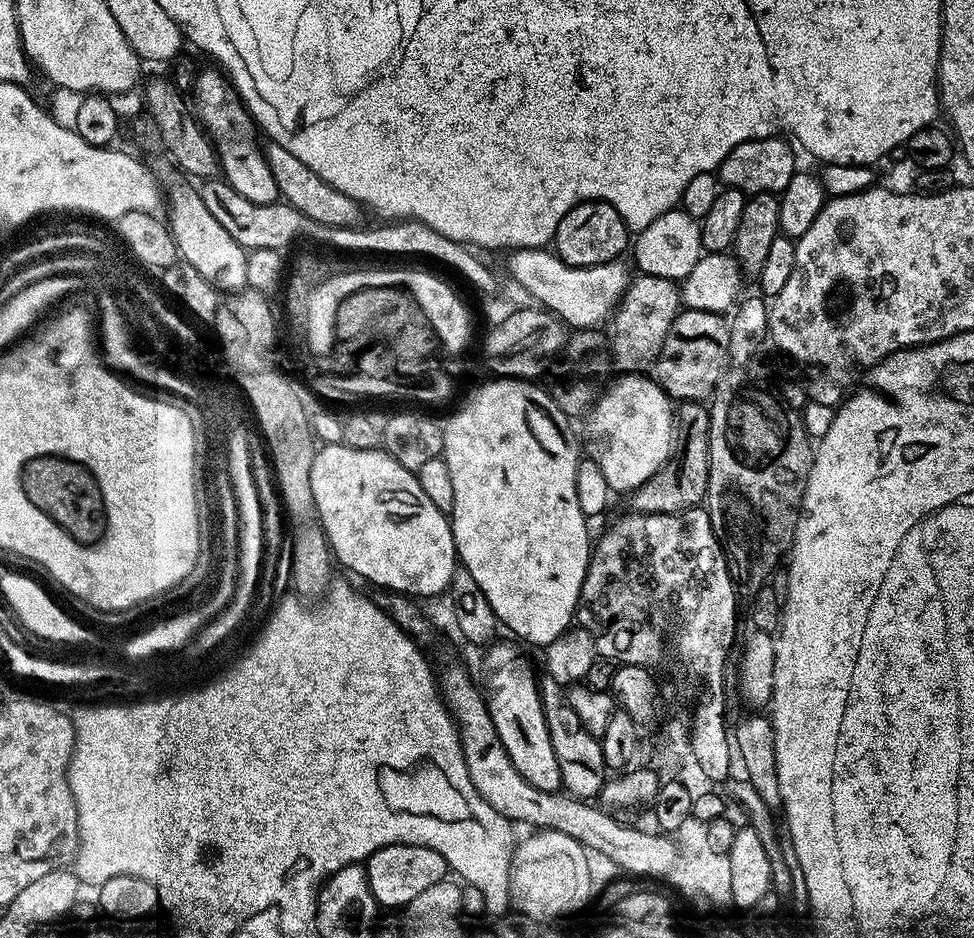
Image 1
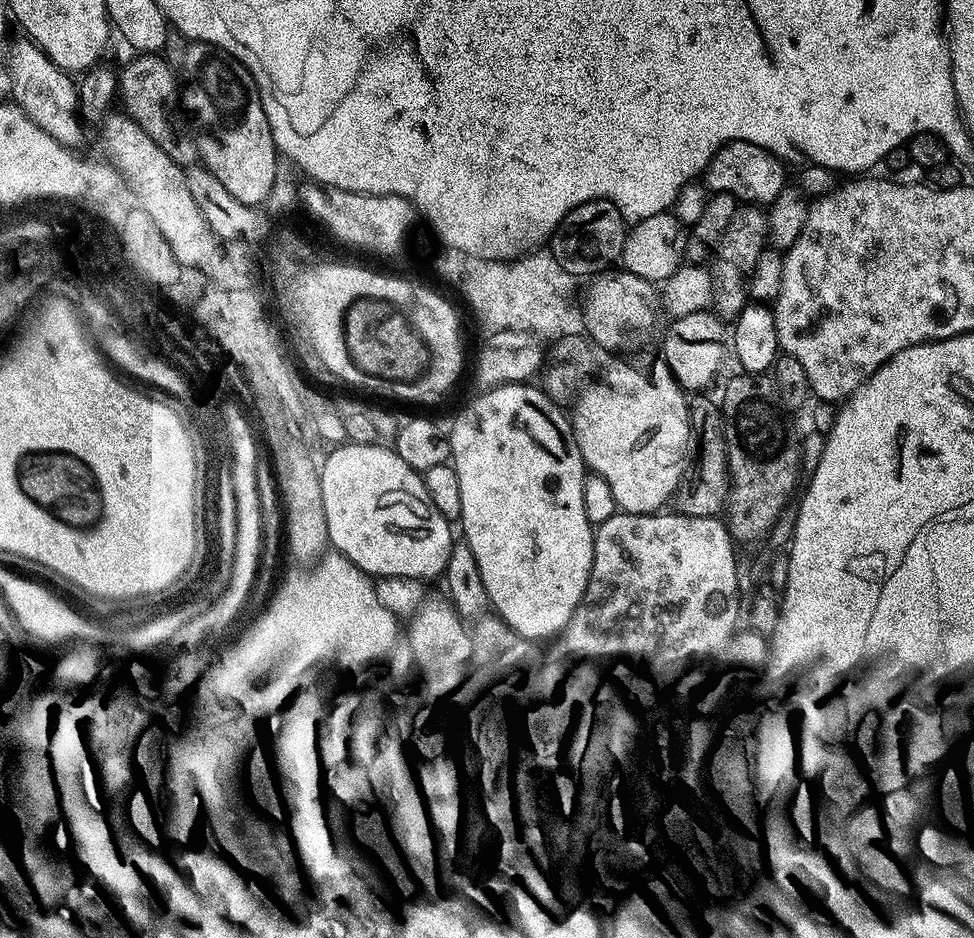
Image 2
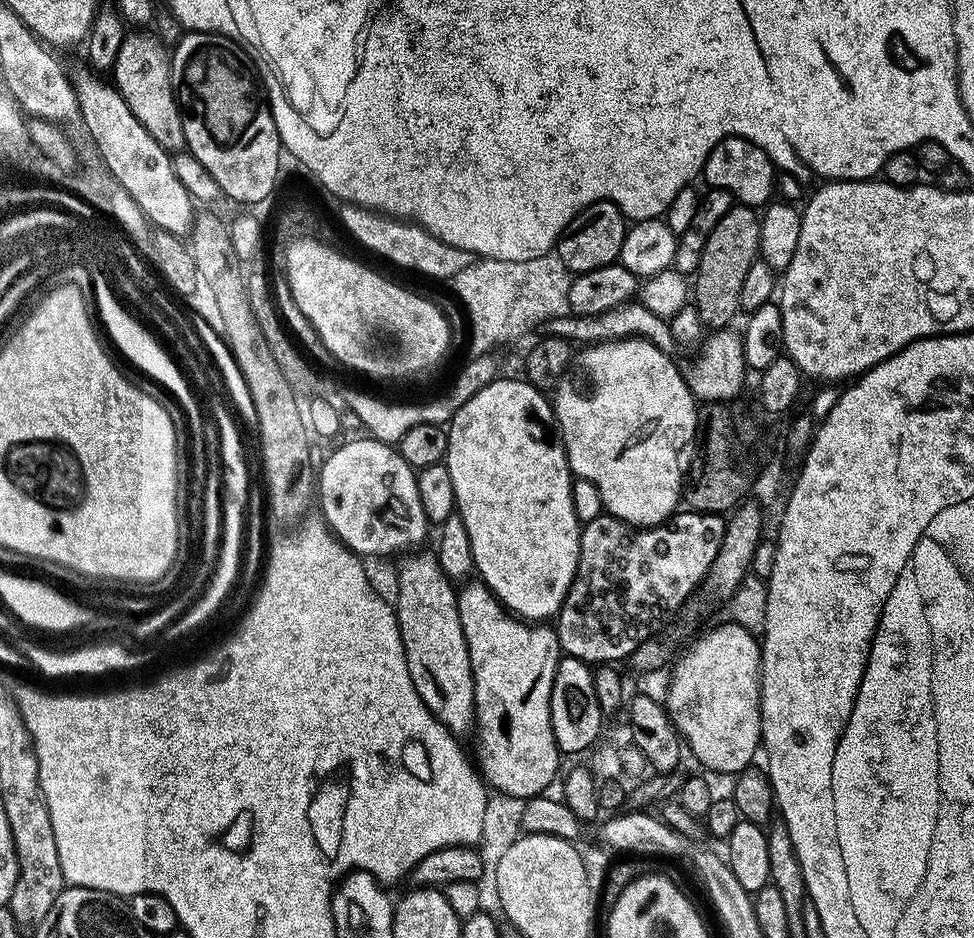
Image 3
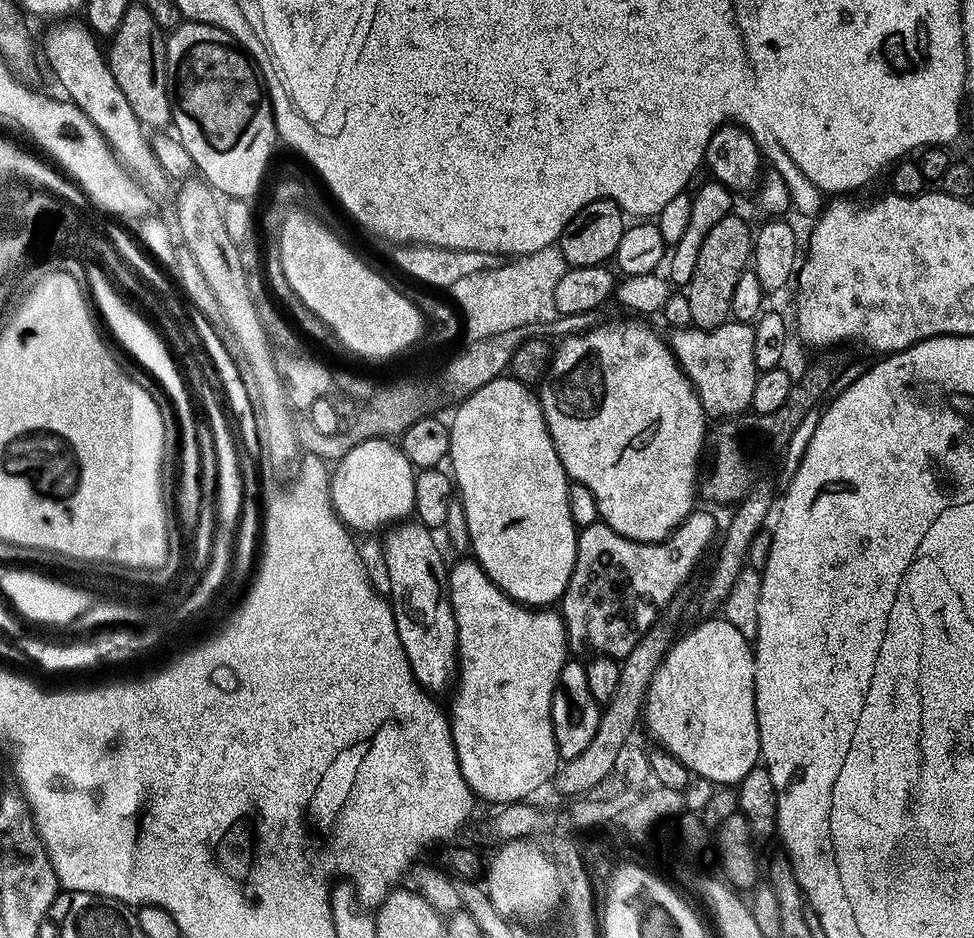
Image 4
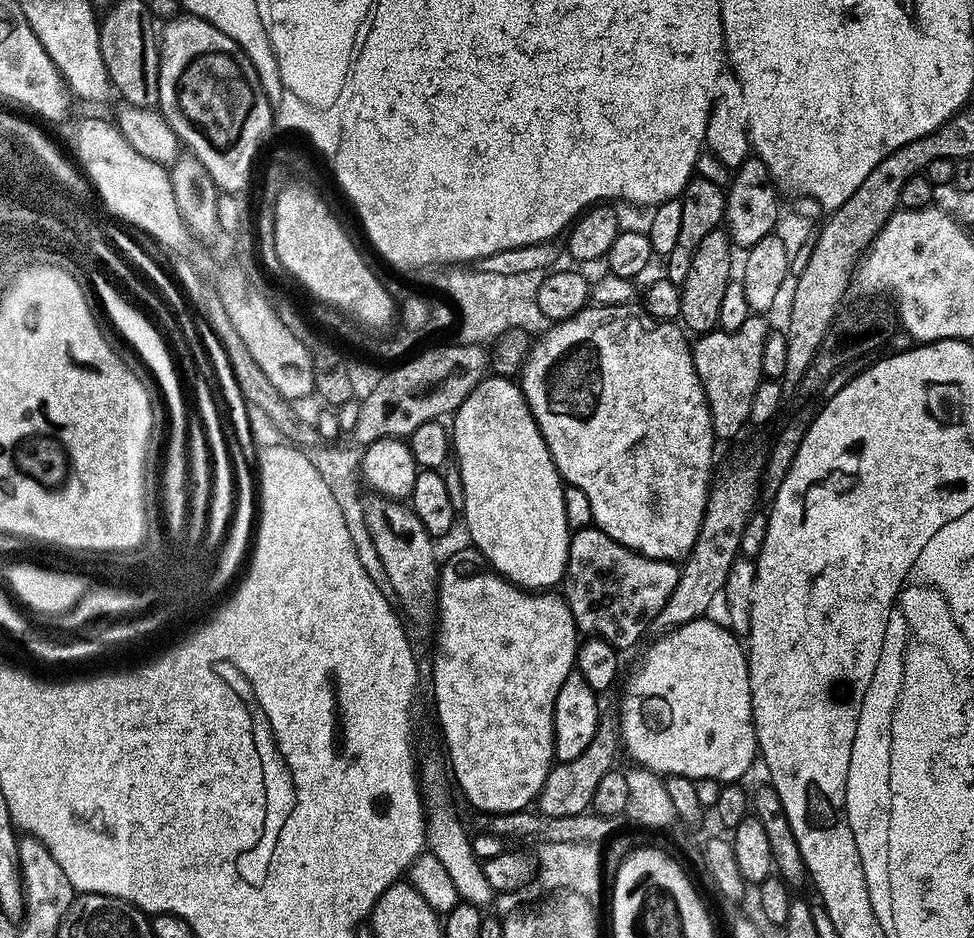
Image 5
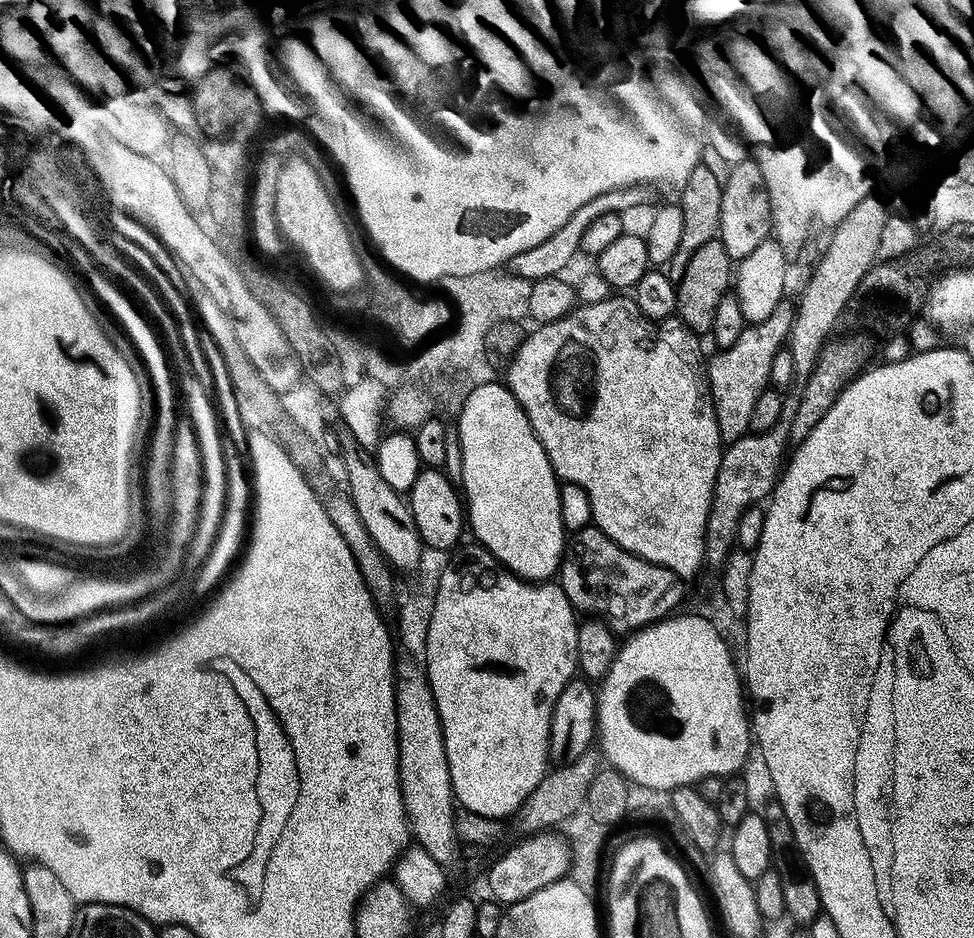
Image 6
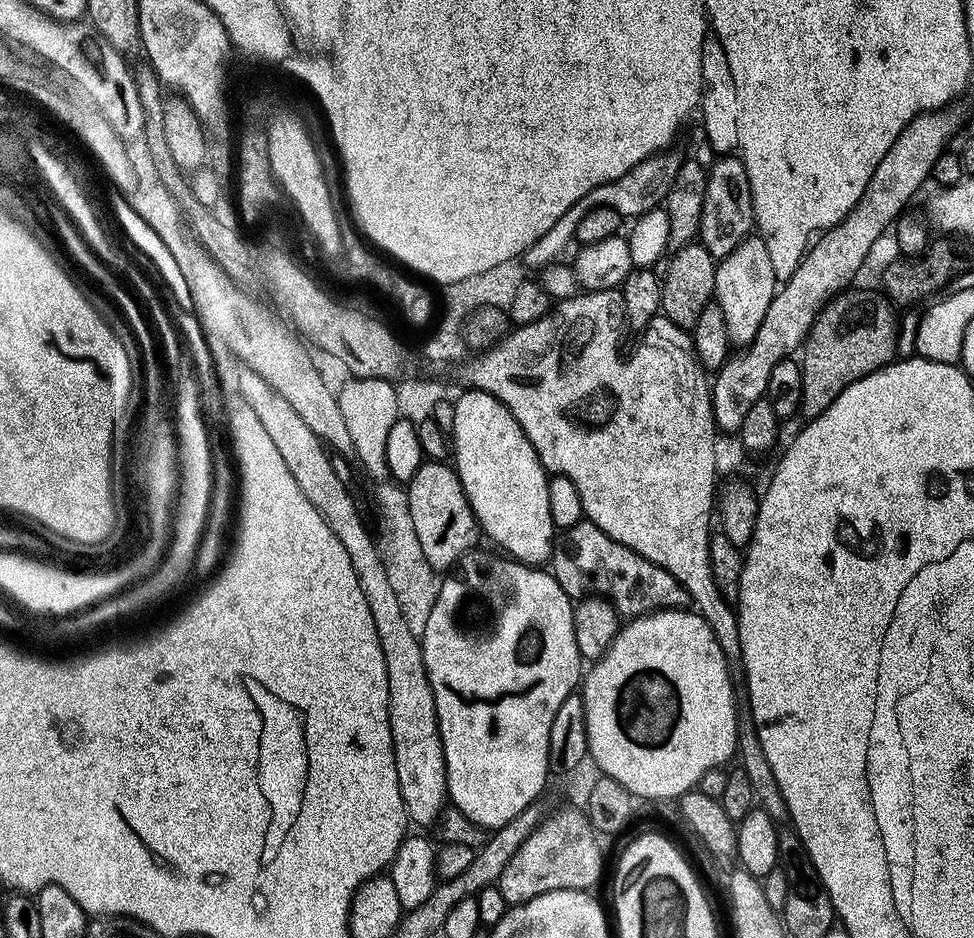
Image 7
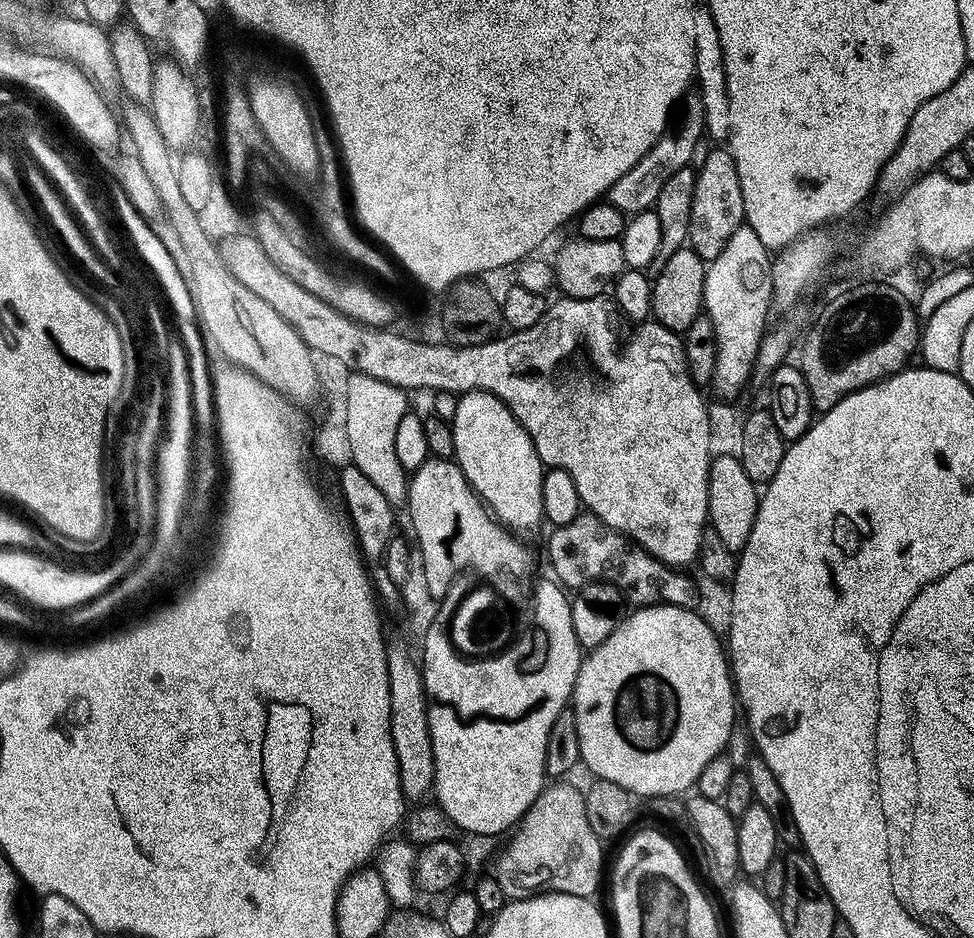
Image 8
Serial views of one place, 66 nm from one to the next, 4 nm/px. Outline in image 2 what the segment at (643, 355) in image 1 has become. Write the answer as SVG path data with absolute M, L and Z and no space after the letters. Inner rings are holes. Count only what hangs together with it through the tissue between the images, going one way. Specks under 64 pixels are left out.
M625 270L616 271L602 272L587 281L588 289L584 292L584 312L582 308L582 328L584 320L585 329L583 328L583 331L590 337L593 345L599 346L601 349L603 349L602 347L609 348L612 352L624 352L639 342L640 335L647 328L655 326L656 311L659 313L662 308L662 296L657 285L646 278Z

